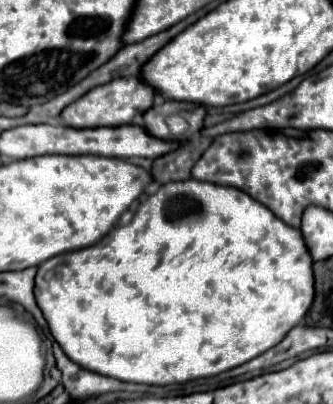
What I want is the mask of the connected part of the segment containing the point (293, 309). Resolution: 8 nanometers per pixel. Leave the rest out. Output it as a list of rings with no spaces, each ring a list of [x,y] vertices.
[[[195,178],[163,184],[151,198],[145,198],[139,204],[139,210],[133,214],[129,224],[113,228],[97,244],[75,250],[75,252],[91,254],[91,256],[87,256],[87,258],[83,256],[81,260],[75,262],[75,272],[73,272],[71,282],[67,280],[69,272],[65,272],[67,254],[53,256],[53,258],[45,260],[43,264],[39,264],[37,276],[35,276],[37,306],[41,308],[53,338],[57,340],[61,350],[75,364],[79,364],[85,370],[95,370],[97,374],[105,374],[105,376],[121,380],[121,382],[167,386],[167,384],[183,384],[183,382],[197,380],[197,378],[217,376],[225,370],[237,368],[237,366],[257,358],[259,354],[267,352],[275,344],[279,344],[287,336],[287,332],[303,320],[303,316],[307,314],[307,310],[313,302],[313,294],[315,294],[313,270],[311,270],[313,258],[311,258],[311,254],[303,242],[303,236],[297,228],[283,224],[279,218],[275,218],[275,214],[271,214],[271,210],[267,210],[267,206],[263,206],[261,202],[255,202],[249,194],[243,194],[243,190],[235,190],[229,186],[217,186],[211,182],[199,182]]]

